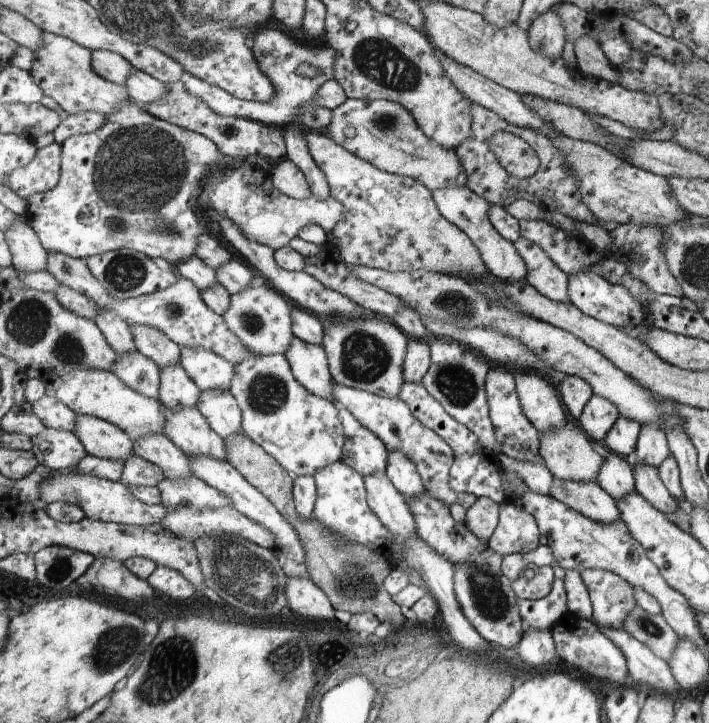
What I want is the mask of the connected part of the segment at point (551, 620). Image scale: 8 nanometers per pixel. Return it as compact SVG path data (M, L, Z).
M561 566L555 568L553 590L542 599L519 599L522 625L527 630L552 630L557 622L563 620L569 612L568 592L566 589L566 570Z

